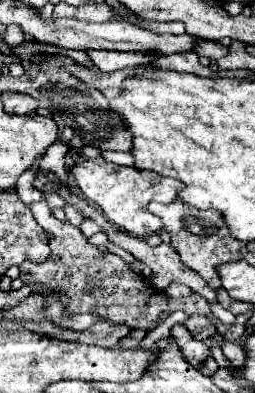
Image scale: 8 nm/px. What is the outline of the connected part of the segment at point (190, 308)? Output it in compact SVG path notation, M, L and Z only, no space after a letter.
M46 201L28 205L38 225L48 235L50 255L44 263L22 263L20 265L20 277L24 283L32 285L44 285L44 291L60 291L60 295L68 295L68 309L72 313L96 313L102 319L108 319L110 323L122 323L132 329L148 329L160 313L168 311L186 311L188 315L194 313L210 313L208 301L200 295L192 295L188 299L170 299L168 295L156 291L152 285L148 285L142 277L138 277L130 265L114 255L114 253L100 253L98 247L90 245L80 229L72 227L66 221L58 221Z

